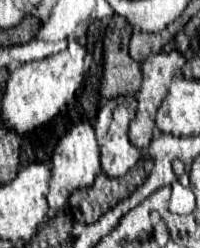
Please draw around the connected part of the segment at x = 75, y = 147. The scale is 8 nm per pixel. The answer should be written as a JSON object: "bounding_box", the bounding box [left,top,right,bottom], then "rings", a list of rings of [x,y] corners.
{"bounding_box":[47,123,101,209],"rings":[[[77,123],[55,147],[53,151],[53,175],[49,181],[49,193],[47,193],[47,201],[51,205],[51,209],[63,209],[69,195],[75,189],[81,187],[89,187],[93,185],[93,179],[101,173],[101,163],[99,163],[99,145],[95,139],[95,131],[91,127],[91,123]]]}

